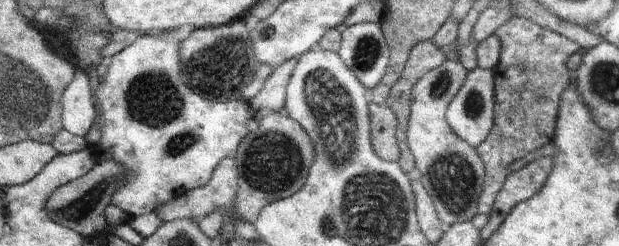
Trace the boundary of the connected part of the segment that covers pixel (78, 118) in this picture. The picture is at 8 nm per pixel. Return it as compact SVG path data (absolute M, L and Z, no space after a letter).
M75 71L74 80L62 95L62 106L63 128L73 135L85 135L96 116L87 74Z

